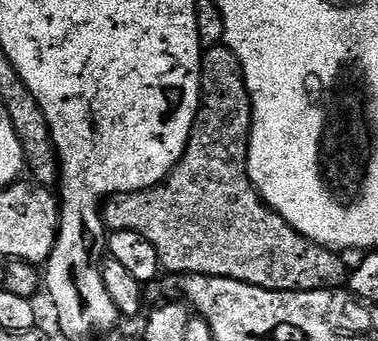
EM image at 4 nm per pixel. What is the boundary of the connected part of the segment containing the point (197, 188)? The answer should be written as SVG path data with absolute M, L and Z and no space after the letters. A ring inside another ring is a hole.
M216 46L206 49L201 62L201 90L199 91L199 112L193 122L193 130L189 134L189 142L185 146L185 154L177 162L177 166L166 176L161 183L152 188L146 188L140 192L130 192L124 196L112 196L102 205L103 223L111 232L121 230L133 230L133 234L141 234L141 238L146 238L153 245L153 250L157 250L159 267L164 273L175 272L192 276L193 274L205 274L206 276L216 276L217 278L233 278L237 282L245 282L249 286L261 286L265 290L274 292L312 292L313 290L329 290L330 288L343 288L349 280L349 264L346 264L344 257L336 249L326 248L309 238L305 238L281 214L277 214L269 205L263 203L261 194L253 186L249 178L247 169L247 147L251 141L251 99L249 90L245 86L245 78L241 70L241 62L237 54L226 46Z

